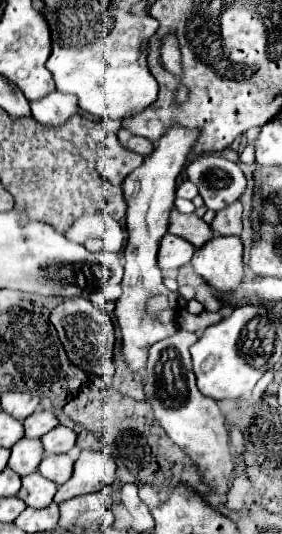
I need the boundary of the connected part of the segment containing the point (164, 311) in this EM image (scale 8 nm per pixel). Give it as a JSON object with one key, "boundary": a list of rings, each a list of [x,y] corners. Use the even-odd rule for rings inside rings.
{"boundary":[[[173,126],[161,140],[155,142],[153,154],[145,156],[145,162],[123,180],[129,238],[123,252],[124,276],[121,280],[123,294],[117,300],[115,316],[123,334],[125,362],[135,372],[145,368],[151,344],[171,336],[177,330],[175,326],[175,314],[179,308],[177,294],[165,288],[163,272],[157,268],[157,254],[159,240],[169,226],[169,212],[173,210],[175,178],[183,170],[195,140],[197,140],[195,132],[185,130],[181,126]]]}

